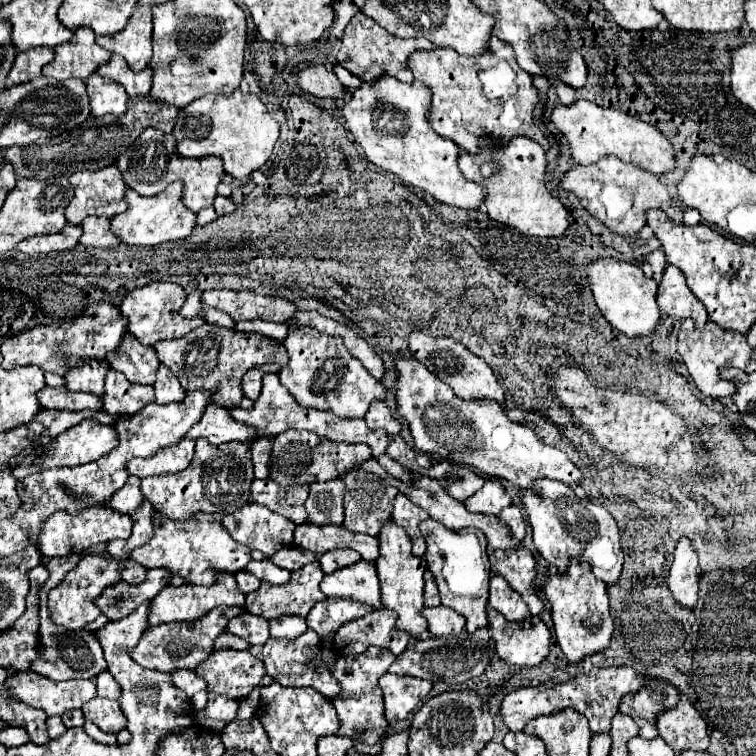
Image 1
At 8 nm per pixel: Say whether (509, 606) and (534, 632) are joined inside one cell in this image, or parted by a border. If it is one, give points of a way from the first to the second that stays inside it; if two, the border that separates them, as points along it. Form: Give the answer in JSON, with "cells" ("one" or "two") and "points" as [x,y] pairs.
{"cells":"two","points":[[488,608],[496,609],[509,621],[521,622],[526,619],[533,619]]}

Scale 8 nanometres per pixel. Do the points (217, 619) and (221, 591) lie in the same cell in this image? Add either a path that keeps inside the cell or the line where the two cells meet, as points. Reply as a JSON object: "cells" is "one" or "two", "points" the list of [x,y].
{"cells":"two","points":[[148,626],[163,625],[163,623],[197,620],[203,617],[203,615],[209,613],[209,611],[215,609],[215,607],[232,607],[245,605]]}

